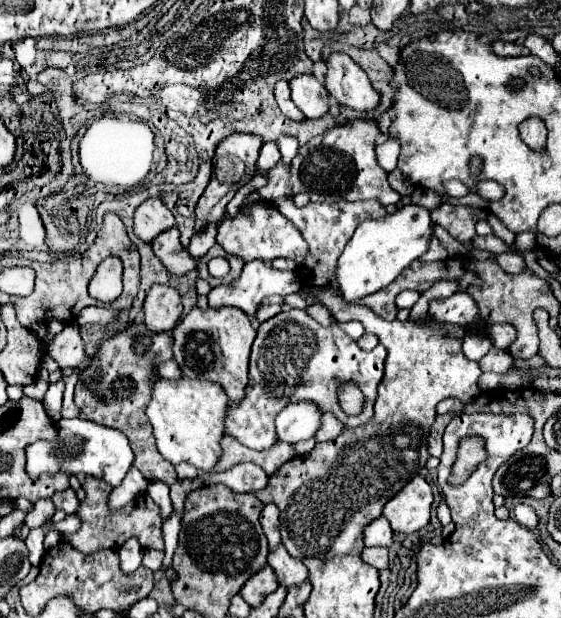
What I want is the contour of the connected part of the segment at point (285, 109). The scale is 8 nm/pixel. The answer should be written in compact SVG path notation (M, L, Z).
M278 83L276 85L276 89L274 89L274 95L276 95L276 103L278 103L278 107L280 107L280 111L290 119L294 119L294 121L306 121L306 117L300 113L300 109L292 103L292 99L290 99L290 87L288 87L288 83Z

